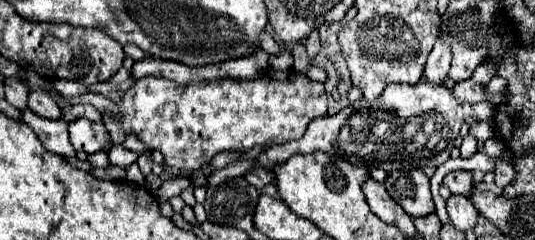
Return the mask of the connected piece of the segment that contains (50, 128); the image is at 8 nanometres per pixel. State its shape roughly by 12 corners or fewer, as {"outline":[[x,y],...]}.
{"outline":[[28,109],[28,123],[42,145],[62,157],[76,155],[68,123],[44,119]]}

